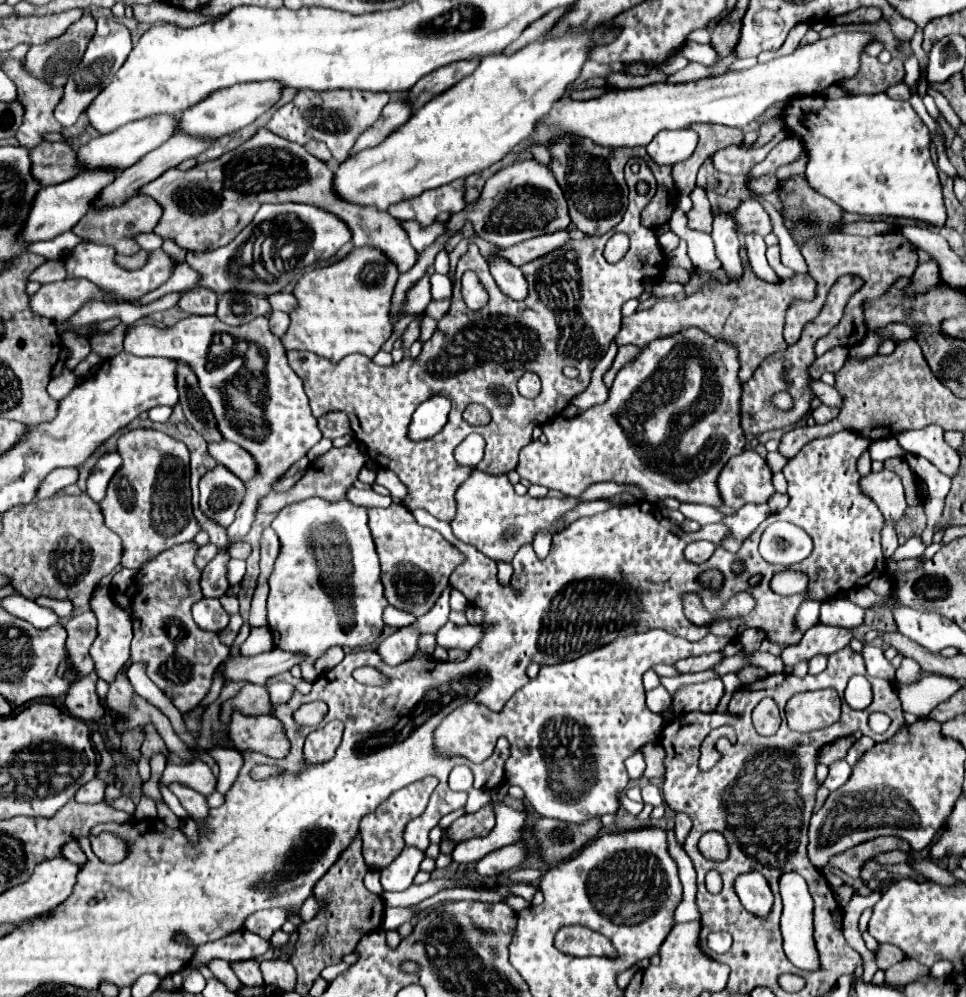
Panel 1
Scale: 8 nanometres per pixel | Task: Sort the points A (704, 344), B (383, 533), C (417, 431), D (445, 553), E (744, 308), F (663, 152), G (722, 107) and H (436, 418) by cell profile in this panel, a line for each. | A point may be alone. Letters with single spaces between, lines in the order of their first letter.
A
B D
C H
E
F
G

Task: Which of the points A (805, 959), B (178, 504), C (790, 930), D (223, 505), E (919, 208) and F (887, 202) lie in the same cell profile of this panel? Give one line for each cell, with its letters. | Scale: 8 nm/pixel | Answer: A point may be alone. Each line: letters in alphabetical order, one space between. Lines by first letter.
A C
B
D
E F

